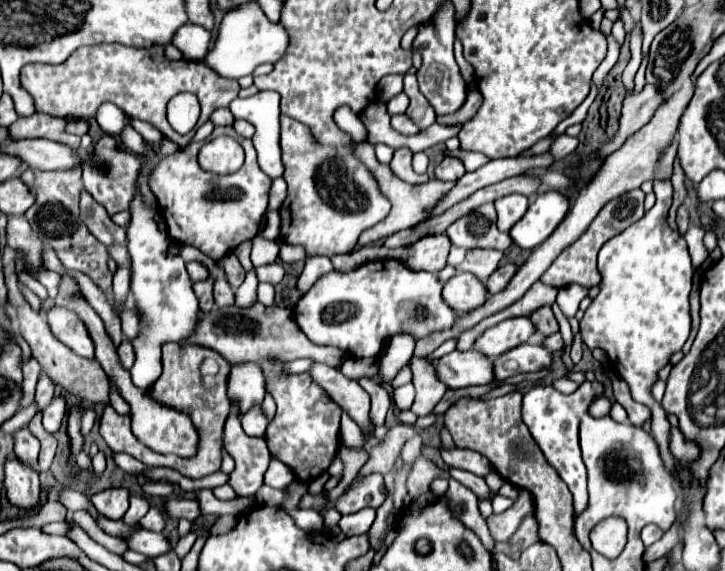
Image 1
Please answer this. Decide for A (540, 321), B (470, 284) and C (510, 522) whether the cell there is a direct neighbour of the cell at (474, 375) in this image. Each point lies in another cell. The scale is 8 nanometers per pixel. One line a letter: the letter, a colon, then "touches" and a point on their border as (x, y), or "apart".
A: apart
B: apart
C: apart

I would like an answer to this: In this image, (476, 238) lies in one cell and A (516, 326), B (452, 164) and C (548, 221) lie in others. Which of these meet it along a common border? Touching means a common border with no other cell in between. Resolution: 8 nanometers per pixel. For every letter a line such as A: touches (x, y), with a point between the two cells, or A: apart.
A: apart
B: apart
C: touches (511, 238)

